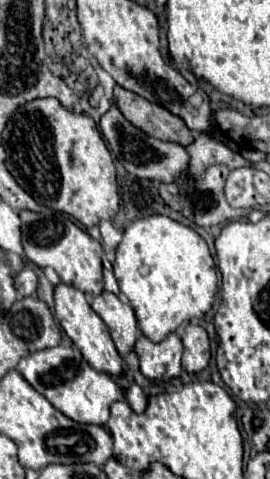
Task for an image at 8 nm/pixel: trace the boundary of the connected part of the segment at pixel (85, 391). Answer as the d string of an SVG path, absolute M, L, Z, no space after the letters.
M57 345L51 349L31 353L19 361L17 371L35 391L45 395L57 411L61 411L77 423L105 425L109 419L109 407L115 401L125 399L125 391L109 375L93 371L77 347Z

